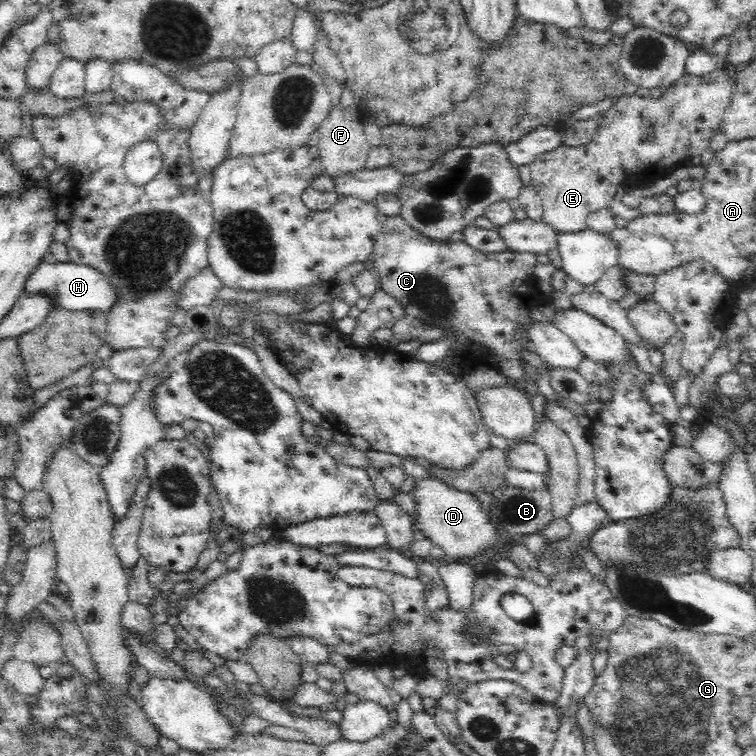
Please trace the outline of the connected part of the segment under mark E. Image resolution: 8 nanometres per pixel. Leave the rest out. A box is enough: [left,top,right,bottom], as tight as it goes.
[529,67,734,233]

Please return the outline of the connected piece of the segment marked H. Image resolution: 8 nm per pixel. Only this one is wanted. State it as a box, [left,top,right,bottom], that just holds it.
[23,258,116,312]

